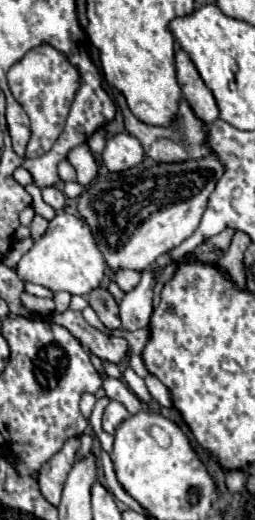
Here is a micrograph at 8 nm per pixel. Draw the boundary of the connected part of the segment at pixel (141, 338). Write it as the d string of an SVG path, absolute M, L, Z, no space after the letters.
M145 327L134 332L129 332L120 328L120 337L127 340L132 353L138 353L138 355L140 355L142 349L144 349L144 345L146 345L149 339L149 328Z

